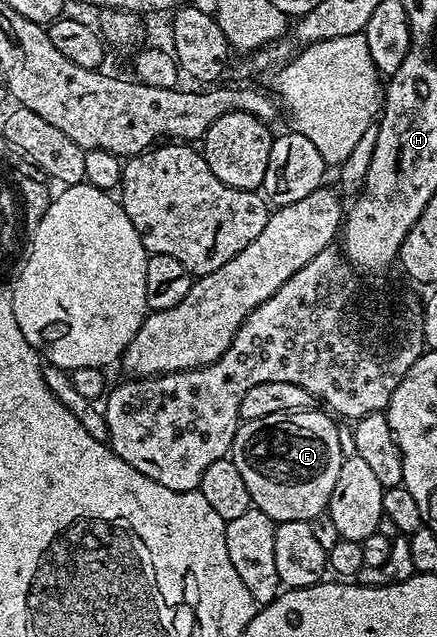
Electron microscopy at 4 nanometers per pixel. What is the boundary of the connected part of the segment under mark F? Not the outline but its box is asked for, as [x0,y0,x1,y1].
[228,407,344,523]

